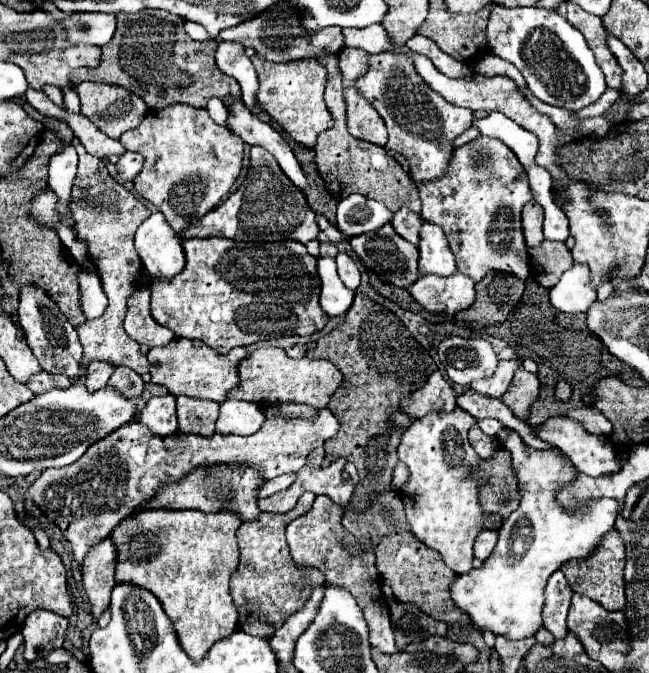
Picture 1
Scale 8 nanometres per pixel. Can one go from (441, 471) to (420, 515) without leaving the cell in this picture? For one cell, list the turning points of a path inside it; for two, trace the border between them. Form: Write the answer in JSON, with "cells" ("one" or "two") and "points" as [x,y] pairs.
{"cells":"one","points":[[430,493]]}

